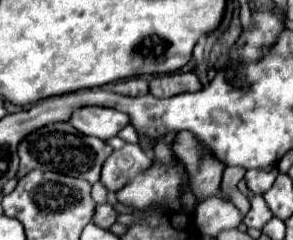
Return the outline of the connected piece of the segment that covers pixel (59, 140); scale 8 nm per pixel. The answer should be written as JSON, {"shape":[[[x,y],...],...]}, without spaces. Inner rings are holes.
{"shape":[[[69,122],[47,124],[21,140],[21,144],[17,148],[17,154],[21,158],[17,178],[21,180],[27,172],[39,168],[39,170],[51,170],[51,172],[61,172],[61,174],[69,174],[75,178],[83,178],[83,180],[95,184],[95,182],[99,182],[103,162],[107,160],[107,156],[111,156],[111,152],[113,152],[113,148],[107,142],[77,132]]]}

